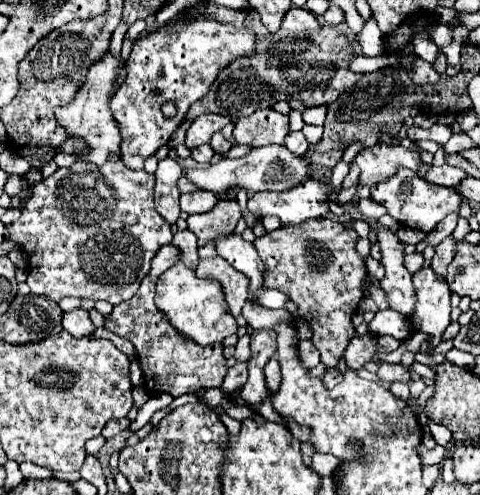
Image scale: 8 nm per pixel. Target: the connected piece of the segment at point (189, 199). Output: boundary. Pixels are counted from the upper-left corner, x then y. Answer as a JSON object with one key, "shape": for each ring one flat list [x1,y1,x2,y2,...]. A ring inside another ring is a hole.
{"shape":[[199,190,193,194,181,194,181,210,187,214,209,212,215,204,217,204,217,196,207,190]]}

